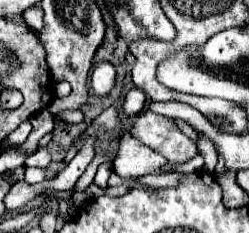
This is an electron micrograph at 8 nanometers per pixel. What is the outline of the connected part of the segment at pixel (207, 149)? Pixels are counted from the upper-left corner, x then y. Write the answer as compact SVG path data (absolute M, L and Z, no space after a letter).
M199 135L197 149L199 149L199 155L205 159L205 165L203 165L203 169L205 169L205 171L209 171L209 173L213 173L213 171L215 171L215 165L217 165L217 161L219 161L215 145L209 141L209 137L205 137L205 135Z

